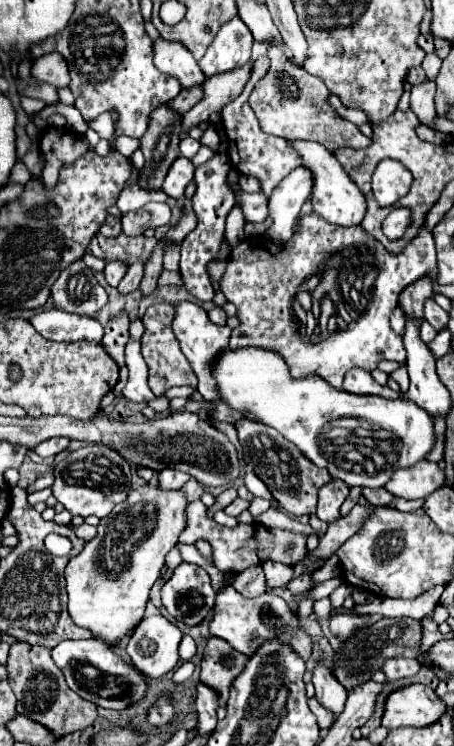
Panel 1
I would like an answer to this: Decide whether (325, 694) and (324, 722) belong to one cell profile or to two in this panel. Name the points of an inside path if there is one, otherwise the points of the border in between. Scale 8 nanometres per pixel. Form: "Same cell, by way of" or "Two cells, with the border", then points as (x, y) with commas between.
Two cells, with the border (314, 696), (325, 709), (331, 711), (334, 722)

